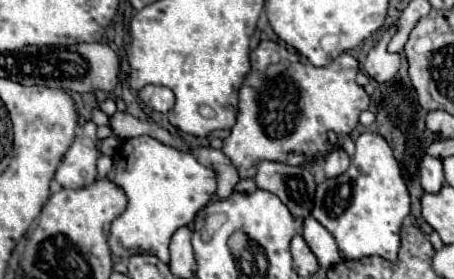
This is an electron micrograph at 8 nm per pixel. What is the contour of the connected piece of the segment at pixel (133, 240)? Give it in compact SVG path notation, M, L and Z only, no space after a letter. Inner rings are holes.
M142 135L142 137L134 137L134 139L126 139L118 153L114 155L114 175L112 175L114 183L120 185L128 197L128 205L126 211L114 219L112 229L110 229L110 251L114 255L118 255L120 259L126 259L134 253L152 253L158 259L162 259L164 263L168 263L170 253L168 253L168 243L170 237L176 229L190 225L196 217L196 213L210 201L210 197L216 191L216 173L204 165L200 165L192 153L186 151L178 151L170 145L160 143L158 139L150 137L150 135Z

